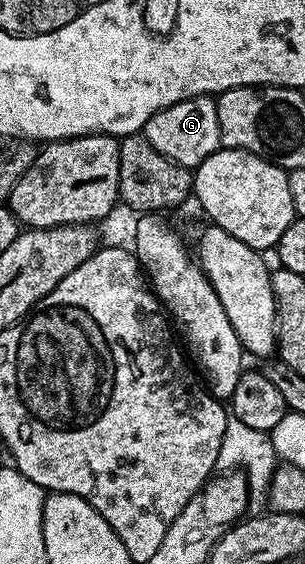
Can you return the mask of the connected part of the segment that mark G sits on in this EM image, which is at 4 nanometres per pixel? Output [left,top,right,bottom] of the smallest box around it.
[143,96,221,170]

